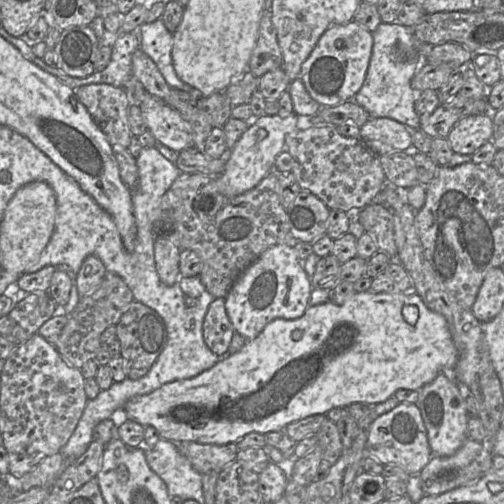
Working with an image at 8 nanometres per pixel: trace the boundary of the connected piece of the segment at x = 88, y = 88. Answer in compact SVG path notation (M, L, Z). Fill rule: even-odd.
M91 83L79 86L74 91L113 151L128 148L132 133L128 120L130 105L125 89L110 84Z

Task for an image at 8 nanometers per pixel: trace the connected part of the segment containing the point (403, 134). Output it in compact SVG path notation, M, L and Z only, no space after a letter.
M370 117L360 134L363 143L379 156L412 148L411 129L387 117Z

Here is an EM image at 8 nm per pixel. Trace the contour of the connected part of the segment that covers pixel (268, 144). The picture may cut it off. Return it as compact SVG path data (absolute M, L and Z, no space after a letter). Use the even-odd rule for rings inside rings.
M295 113L287 118L281 118L278 114L263 114L249 120L247 130L225 157L224 171L216 178L218 190L228 197L234 197L256 187L274 170L276 157L285 149L285 138L298 129L297 123L298 116Z

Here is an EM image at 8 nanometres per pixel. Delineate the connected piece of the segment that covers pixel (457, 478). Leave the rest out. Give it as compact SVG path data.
M467 439L452 456L433 454L420 472L424 494L437 496L474 484L492 468L493 456L488 441L481 443L471 439Z

